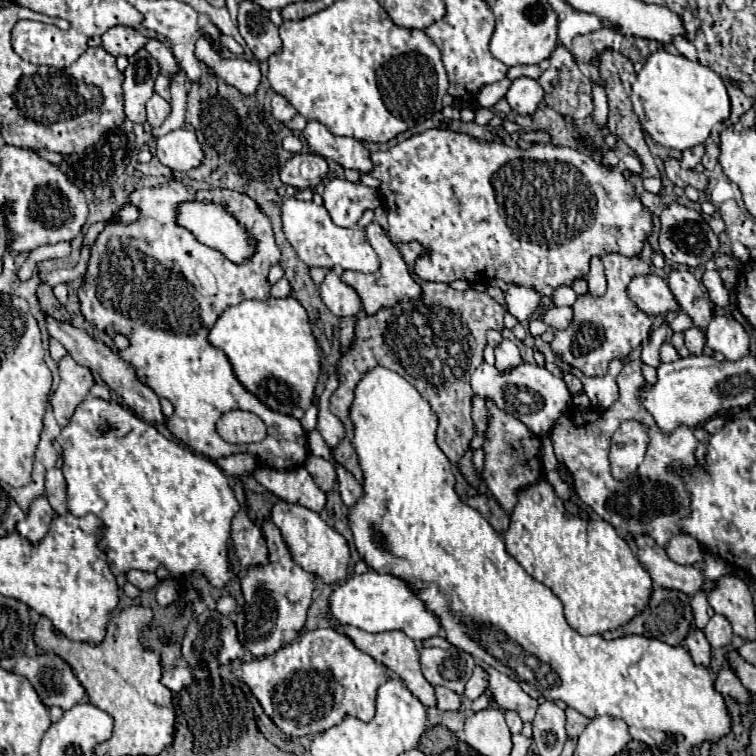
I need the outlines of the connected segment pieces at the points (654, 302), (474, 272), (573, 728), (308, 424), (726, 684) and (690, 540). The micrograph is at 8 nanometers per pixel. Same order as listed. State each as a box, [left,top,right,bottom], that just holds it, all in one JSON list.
[[629,273,681,315],[369,129,653,297],[567,707,589,741],[301,403,319,431],[715,665,749,703],[665,535,707,565]]

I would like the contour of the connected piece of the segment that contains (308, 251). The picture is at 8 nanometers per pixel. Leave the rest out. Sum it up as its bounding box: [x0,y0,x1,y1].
[281,197,379,273]

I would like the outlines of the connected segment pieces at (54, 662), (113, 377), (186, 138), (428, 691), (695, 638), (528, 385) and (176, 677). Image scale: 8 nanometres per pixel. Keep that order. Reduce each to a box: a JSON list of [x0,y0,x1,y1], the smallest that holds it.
[[1,653,87,711],[45,315,165,425],[155,127,203,173],[331,617,435,707],[683,623,711,665],[471,363,571,435],[163,667,193,693]]

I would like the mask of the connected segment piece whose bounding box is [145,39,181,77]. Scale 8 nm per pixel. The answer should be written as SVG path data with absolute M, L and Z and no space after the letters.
M147 41L145 43L145 49L157 59L157 63L159 63L159 67L161 67L161 71L165 71L169 77L175 77L181 69L179 69L179 63L175 61L175 57L173 57L173 53L171 53L171 49L167 47L167 45L163 45L161 41Z

